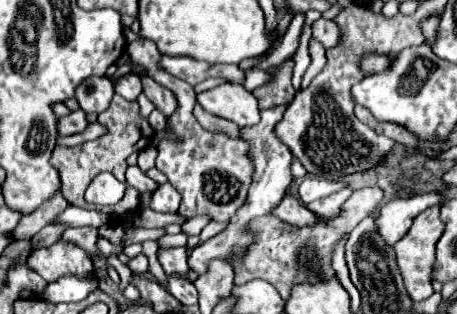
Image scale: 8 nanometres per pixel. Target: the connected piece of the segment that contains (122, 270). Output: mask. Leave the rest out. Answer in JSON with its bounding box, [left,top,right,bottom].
[107,256,132,292]

